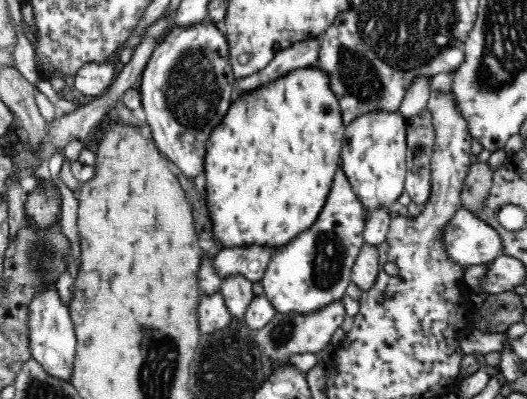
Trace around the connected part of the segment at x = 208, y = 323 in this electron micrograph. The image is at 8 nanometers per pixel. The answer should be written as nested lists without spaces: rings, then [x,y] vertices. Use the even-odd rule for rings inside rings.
[[[203,290],[200,292],[198,307],[198,326],[201,332],[209,334],[219,328],[225,328],[231,322],[231,313],[225,304],[223,293],[220,290],[207,293]]]

